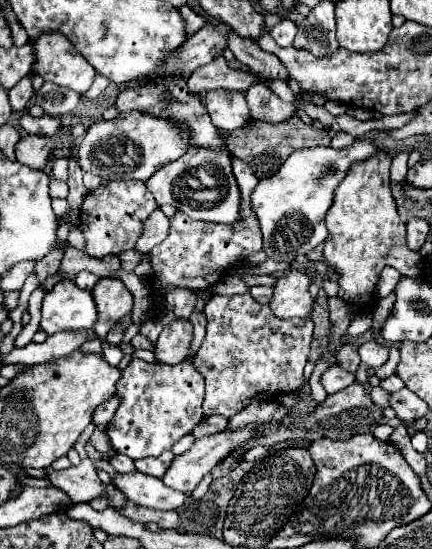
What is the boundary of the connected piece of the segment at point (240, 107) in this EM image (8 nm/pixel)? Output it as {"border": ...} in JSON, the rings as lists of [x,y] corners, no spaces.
{"border":[[[211,90],[205,96],[205,106],[213,124],[225,132],[241,128],[249,120],[249,106],[245,102],[245,92]]]}

